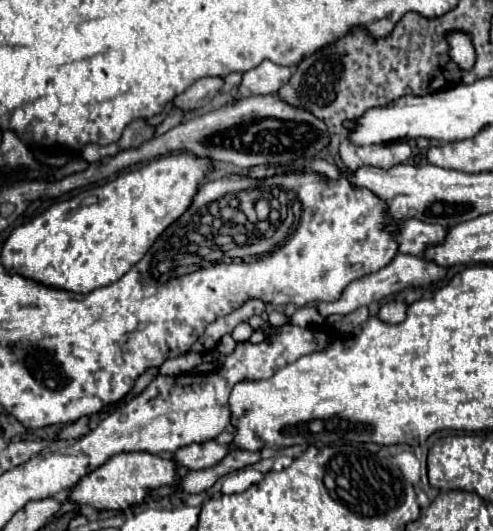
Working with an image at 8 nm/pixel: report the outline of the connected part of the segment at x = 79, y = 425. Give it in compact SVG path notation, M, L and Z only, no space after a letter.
M79 418L77 422L65 426L65 428L59 432L59 438L61 438L61 440L67 440L67 438L77 438L77 436L85 434L85 432L89 430L89 428L87 428L87 420L89 420L89 418Z

